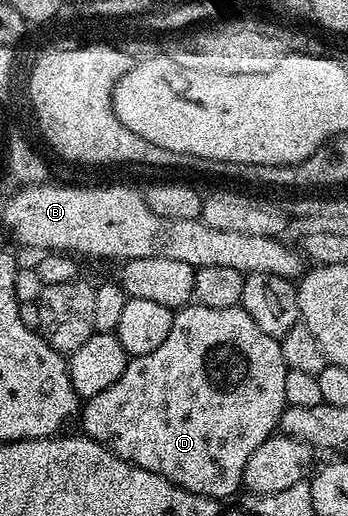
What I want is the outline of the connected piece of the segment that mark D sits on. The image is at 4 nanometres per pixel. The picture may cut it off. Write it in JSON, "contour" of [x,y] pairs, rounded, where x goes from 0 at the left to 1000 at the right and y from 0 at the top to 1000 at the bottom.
{"contour":[[[543,589],[520,593],[494,612],[494,634],[489,651],[443,674],[443,682],[420,682],[420,690],[394,694],[371,692],[362,713],[305,760],[282,760],[282,767],[250,773],[227,797],[230,826],[250,847],[264,849],[282,860],[293,860],[316,876],[328,876],[351,891],[376,895],[397,907],[420,907],[431,915],[460,919],[477,930],[489,930],[500,940],[517,942],[529,950],[543,950],[560,957],[578,957],[595,965],[624,969],[655,969],[655,963],[687,959],[701,938],[701,917],[707,915],[707,891],[730,884],[730,868],[753,860],[770,849],[796,839],[805,824],[805,808],[816,789],[828,785],[822,775],[822,721],[828,707],[810,698],[810,674],[802,661],[782,655],[690,593],[672,597],[592,597],[572,589]]]}

